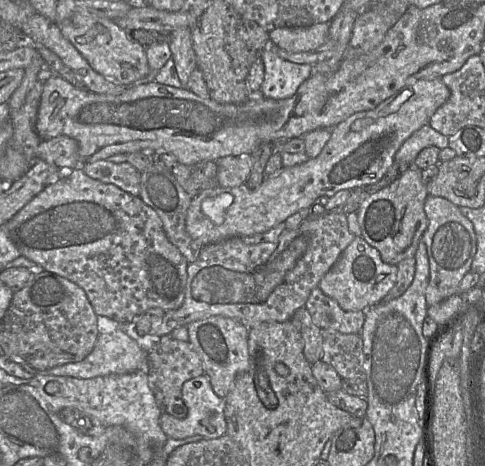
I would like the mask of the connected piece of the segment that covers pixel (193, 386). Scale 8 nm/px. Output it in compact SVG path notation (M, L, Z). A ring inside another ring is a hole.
M205 374L192 378L183 384L182 399L188 410L187 416L184 419L177 419L165 412L161 414L160 425L168 438L184 439L199 435L205 440L211 440L227 434L225 399L216 395L209 378Z

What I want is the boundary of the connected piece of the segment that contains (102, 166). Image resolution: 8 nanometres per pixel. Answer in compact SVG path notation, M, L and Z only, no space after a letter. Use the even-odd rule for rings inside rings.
M108 159L81 164L84 173L103 183L114 184L133 196L140 195L141 172L128 161L114 163Z

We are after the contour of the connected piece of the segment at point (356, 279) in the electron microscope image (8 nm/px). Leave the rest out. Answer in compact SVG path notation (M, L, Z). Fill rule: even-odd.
M355 236L354 240L343 251L333 267L319 283L324 294L335 300L345 311L366 311L383 301L394 287L397 280L396 265L385 263L379 251L368 244L365 239Z

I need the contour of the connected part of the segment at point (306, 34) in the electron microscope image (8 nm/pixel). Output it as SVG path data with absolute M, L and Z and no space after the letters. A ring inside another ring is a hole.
M329 23L306 27L281 27L269 32L272 45L287 52L305 52L323 45L329 38Z

